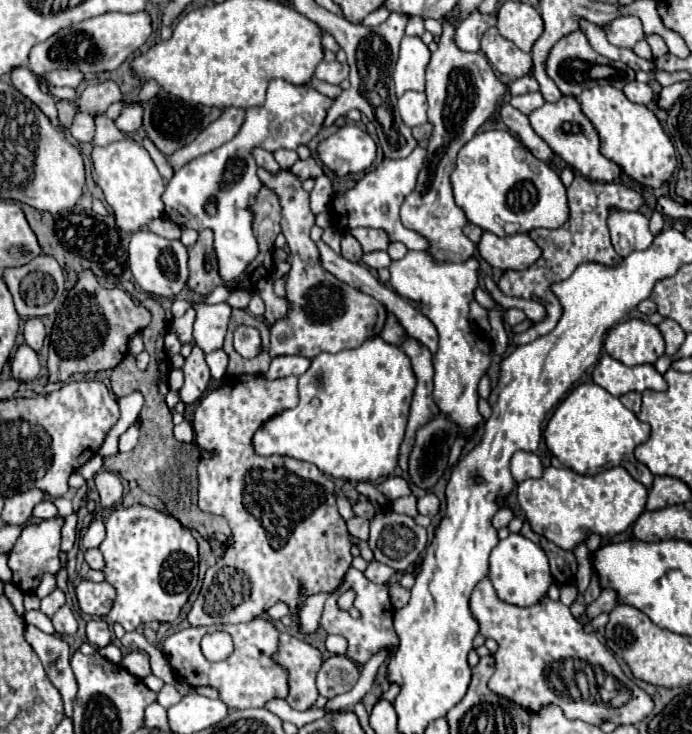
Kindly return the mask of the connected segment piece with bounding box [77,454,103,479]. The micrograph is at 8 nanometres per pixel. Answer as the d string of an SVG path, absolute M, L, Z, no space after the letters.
M96 454L92 459L86 462L80 469L77 470L84 479L92 479L96 473L103 467L103 458Z

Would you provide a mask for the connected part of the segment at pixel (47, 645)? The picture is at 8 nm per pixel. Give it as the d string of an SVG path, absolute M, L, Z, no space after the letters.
M26 627L26 641L38 653L52 685L60 691L66 715L72 715L72 701L76 697L76 679L70 669L70 651L62 637L46 635L38 627Z

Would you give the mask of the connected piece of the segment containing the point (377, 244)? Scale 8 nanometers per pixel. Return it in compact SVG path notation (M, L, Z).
M356 227L356 229L352 229L352 235L360 241L360 245L362 245L362 249L366 251L366 253L370 253L370 251L386 251L386 247L388 247L388 235L384 235L384 231L380 231L380 229L362 229L362 227Z

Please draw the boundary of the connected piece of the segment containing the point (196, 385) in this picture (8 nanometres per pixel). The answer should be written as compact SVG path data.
M192 345L192 353L186 359L182 371L186 381L184 381L184 387L180 389L180 399L184 403L194 403L196 399L202 397L202 393L210 383L210 371L204 361L204 351L198 345Z

